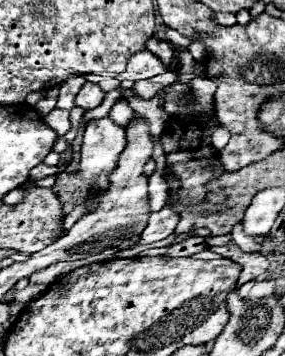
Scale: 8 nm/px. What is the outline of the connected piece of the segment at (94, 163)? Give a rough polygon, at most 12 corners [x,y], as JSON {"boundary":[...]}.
{"boundary":[[111,118],[89,120],[79,176],[91,190],[107,186],[127,144]]}

